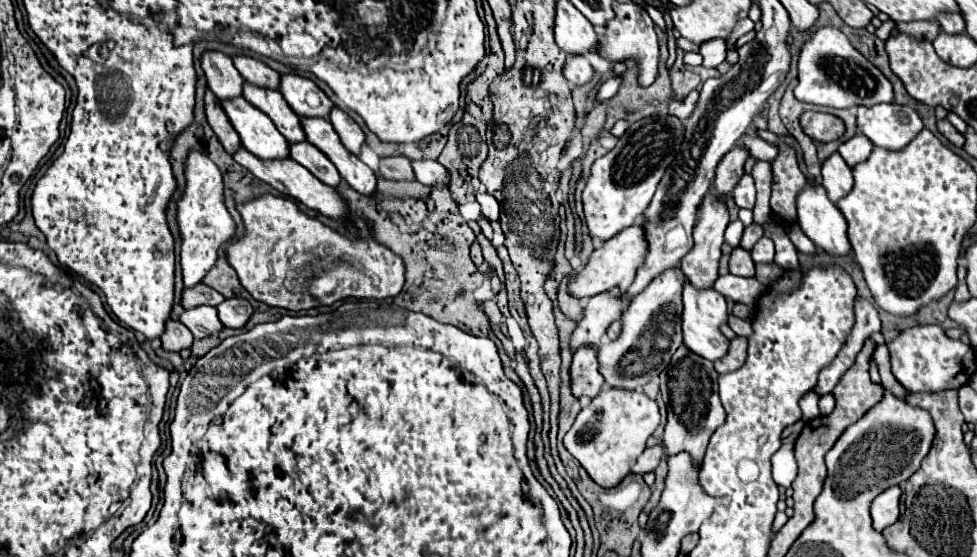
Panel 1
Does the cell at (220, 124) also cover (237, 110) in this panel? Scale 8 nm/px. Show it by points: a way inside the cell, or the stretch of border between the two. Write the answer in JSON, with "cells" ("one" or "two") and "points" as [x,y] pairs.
{"cells":"two","points":[[221,101],[222,108],[224,108],[224,112],[228,115],[234,130],[240,135],[242,147]]}

